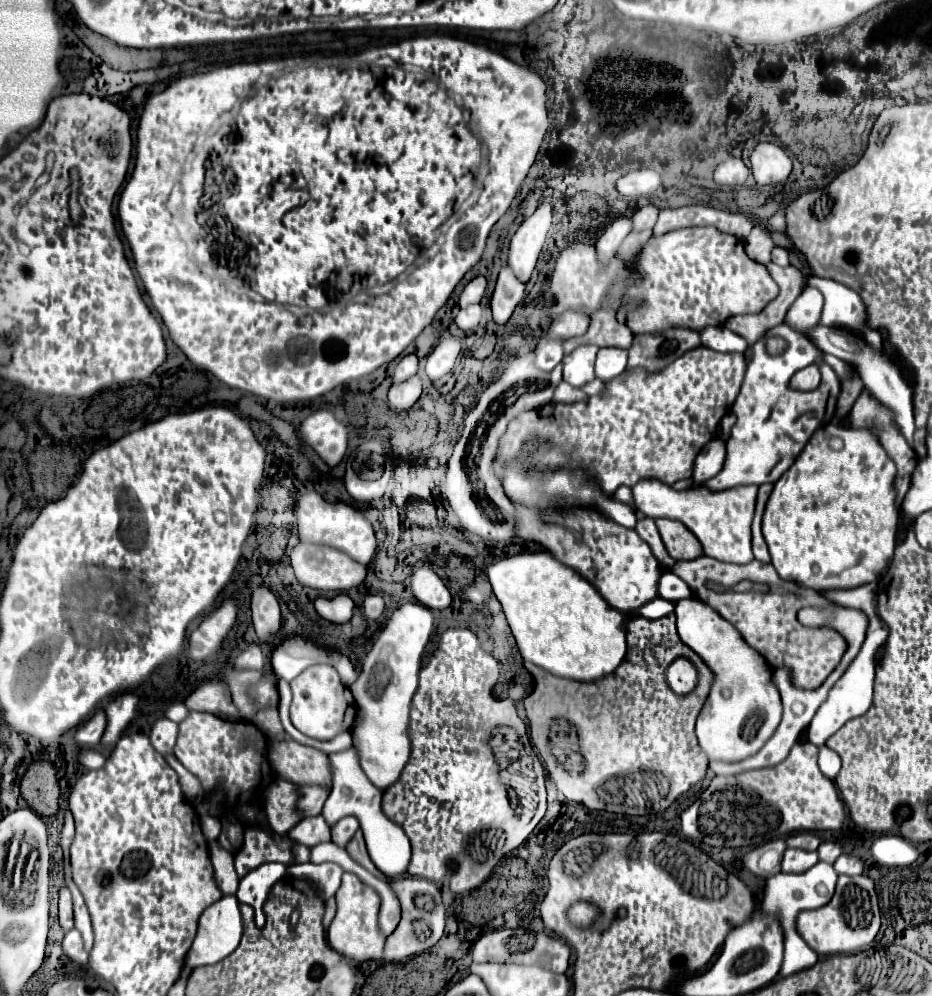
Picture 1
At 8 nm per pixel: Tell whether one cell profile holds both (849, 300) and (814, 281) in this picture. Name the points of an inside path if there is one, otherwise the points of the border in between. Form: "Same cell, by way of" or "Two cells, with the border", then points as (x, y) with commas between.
Same cell, by way of (832, 291)

